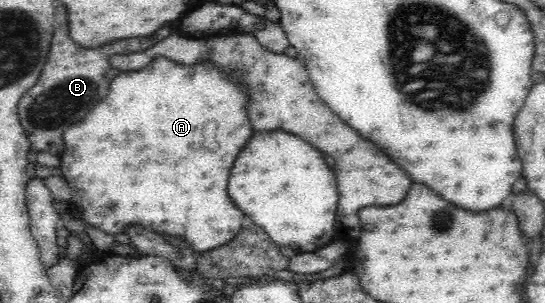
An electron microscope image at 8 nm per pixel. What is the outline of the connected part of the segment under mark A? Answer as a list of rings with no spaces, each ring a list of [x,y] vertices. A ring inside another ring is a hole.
[[[158,56],[152,60],[150,66],[146,66],[144,70],[138,70],[138,72],[126,72],[126,74],[120,74],[118,78],[112,80],[110,84],[110,94],[104,102],[100,102],[84,120],[80,120],[78,124],[74,124],[72,128],[68,128],[64,134],[64,142],[66,142],[67,150],[60,155],[61,169],[64,175],[64,180],[68,183],[70,189],[72,189],[72,203],[78,206],[80,210],[74,210],[74,214],[79,214],[85,222],[90,222],[95,228],[106,232],[106,234],[118,234],[118,232],[124,232],[128,226],[132,224],[138,224],[138,226],[144,226],[146,230],[156,230],[156,232],[168,232],[168,234],[174,234],[178,238],[184,238],[186,242],[190,242],[192,250],[196,252],[206,252],[206,250],[216,249],[226,242],[230,242],[238,232],[240,232],[240,226],[242,226],[242,218],[244,218],[244,212],[238,210],[230,196],[228,196],[228,176],[230,176],[230,170],[232,170],[232,164],[236,160],[236,156],[240,154],[240,150],[250,142],[252,138],[252,126],[250,126],[250,120],[248,120],[249,114],[246,114],[249,104],[249,92],[245,90],[243,82],[239,80],[237,74],[233,72],[222,72],[221,68],[211,60],[202,60],[202,62],[196,62],[196,64],[188,64],[188,66],[180,66],[180,64],[174,64],[170,60],[166,60],[164,56]],[[208,120],[216,120],[218,124],[218,130],[216,130],[216,142],[218,142],[218,150],[216,152],[210,152],[204,148],[204,138],[202,138],[202,128]]]

